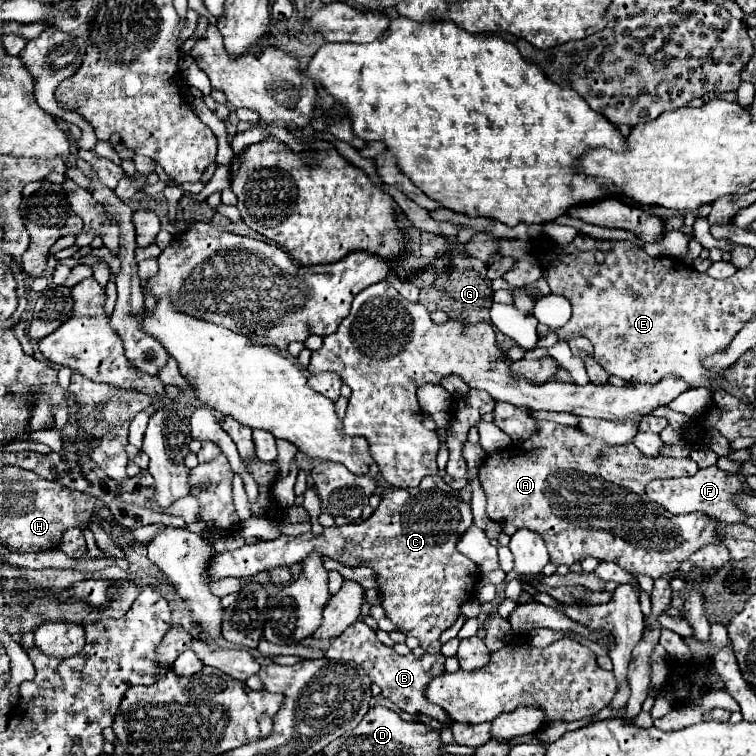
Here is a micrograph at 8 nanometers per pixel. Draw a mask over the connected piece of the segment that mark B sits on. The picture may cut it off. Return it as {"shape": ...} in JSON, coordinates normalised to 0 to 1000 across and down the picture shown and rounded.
{"shape":[[[472,820],[472,823],[467,823],[467,828],[462,828],[456,836],[451,836],[438,849],[438,854],[433,857],[430,868],[438,870],[438,873],[470,876],[472,881],[478,881],[485,889],[485,894],[491,897],[491,902],[504,910],[504,918],[509,923],[515,923],[522,934],[528,934],[533,942],[562,944],[567,950],[581,952],[589,960],[597,958],[597,947],[586,944],[583,934],[575,934],[573,929],[565,929],[565,921],[562,921],[565,905],[573,897],[578,897],[578,892],[589,889],[589,868],[583,862],[578,862],[578,865],[560,865],[560,868],[549,868],[549,865],[528,868],[528,865],[522,865],[520,857],[515,857],[515,854],[509,854],[509,852],[504,852],[499,847],[493,831],[488,831],[483,823]]]}

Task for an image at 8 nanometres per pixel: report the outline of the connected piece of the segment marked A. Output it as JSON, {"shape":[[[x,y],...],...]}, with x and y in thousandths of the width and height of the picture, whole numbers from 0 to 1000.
{"shape":[[[710,556],[710,571],[700,582],[647,601],[639,608],[634,619],[634,638],[644,656],[647,685],[710,704],[724,720],[729,746],[755,749],[758,743],[769,743],[783,735],[790,741],[813,743],[840,762],[856,759],[861,765],[874,765],[882,757],[896,757],[901,743],[927,722],[948,717],[946,696],[938,685],[933,685],[933,680],[885,680],[877,669],[866,669],[866,664],[856,659],[856,638],[885,630],[888,614],[893,614],[890,606],[853,606],[837,587],[803,590],[763,566]]]}

